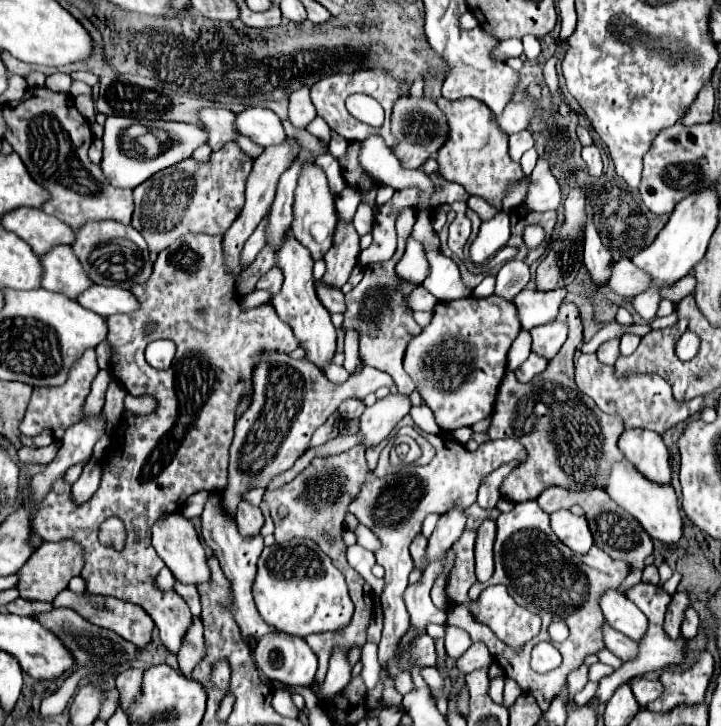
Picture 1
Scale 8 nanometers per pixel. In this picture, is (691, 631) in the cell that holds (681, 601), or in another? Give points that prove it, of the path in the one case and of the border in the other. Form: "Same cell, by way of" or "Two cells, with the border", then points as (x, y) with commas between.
Two cells, with the border (681, 636), (681, 625), (683, 624), (687, 609), (690, 608)

